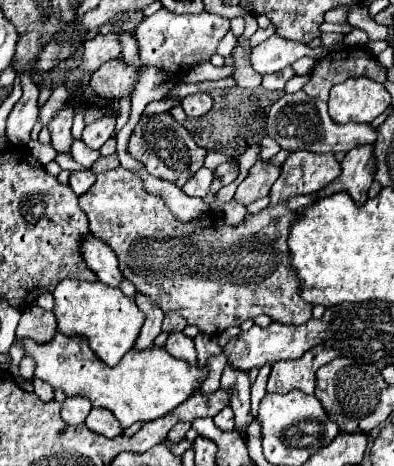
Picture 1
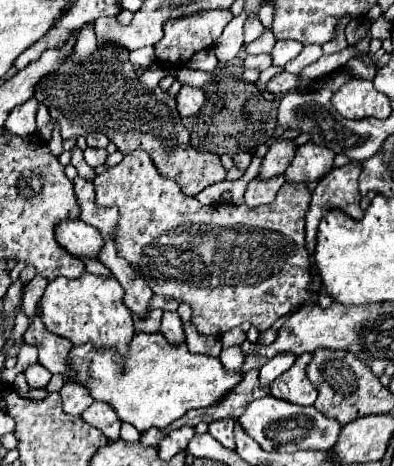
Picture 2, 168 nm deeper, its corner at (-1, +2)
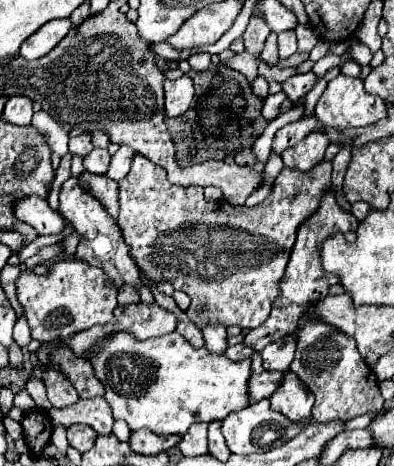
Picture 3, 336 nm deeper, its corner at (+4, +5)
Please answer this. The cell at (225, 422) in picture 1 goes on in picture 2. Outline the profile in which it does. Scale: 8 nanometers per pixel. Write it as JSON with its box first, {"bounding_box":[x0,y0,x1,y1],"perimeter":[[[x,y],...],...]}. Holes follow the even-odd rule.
{"bounding_box":[210,420,234,450],"perimeter":[[[218,420],[218,422],[210,422],[210,434],[226,448],[234,450],[234,436],[232,436],[232,428],[234,428],[234,420]]]}

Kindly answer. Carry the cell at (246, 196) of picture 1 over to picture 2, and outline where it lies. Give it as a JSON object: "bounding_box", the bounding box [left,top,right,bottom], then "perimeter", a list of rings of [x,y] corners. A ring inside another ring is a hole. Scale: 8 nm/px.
{"bounding_box":[258,140,296,178],"perimeter":[[[292,140],[274,142],[262,160],[258,178],[274,178],[278,174],[284,174],[284,170],[290,166],[294,158],[294,152],[296,152],[296,146],[292,144]]]}

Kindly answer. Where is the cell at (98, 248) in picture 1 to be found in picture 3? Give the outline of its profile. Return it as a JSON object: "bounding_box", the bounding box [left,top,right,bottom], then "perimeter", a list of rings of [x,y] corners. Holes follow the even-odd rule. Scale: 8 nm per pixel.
{"bounding_box":[15,195,65,235],"perimeter":[[[35,195],[21,199],[21,203],[17,203],[15,207],[15,215],[23,223],[29,223],[35,231],[39,231],[39,235],[55,235],[65,227],[61,213],[53,211],[45,199],[37,199]]]}

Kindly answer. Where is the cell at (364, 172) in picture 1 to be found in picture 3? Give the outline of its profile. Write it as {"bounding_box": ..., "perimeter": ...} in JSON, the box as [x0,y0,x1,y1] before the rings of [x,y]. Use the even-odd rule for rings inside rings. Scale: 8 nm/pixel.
{"bounding_box":[243,191,359,351],"perimeter":[[[327,191],[321,199],[321,207],[317,209],[315,215],[311,215],[297,231],[297,241],[293,245],[293,251],[291,251],[291,259],[287,263],[287,269],[285,269],[285,275],[279,283],[279,297],[277,297],[277,303],[273,303],[273,309],[271,309],[271,315],[269,319],[263,323],[263,325],[252,329],[247,334],[247,337],[243,339],[245,345],[249,345],[251,349],[255,351],[261,351],[265,345],[281,339],[281,337],[287,337],[287,335],[293,335],[297,329],[299,329],[299,319],[309,311],[309,307],[317,301],[317,299],[325,299],[327,291],[331,285],[339,283],[337,275],[329,275],[323,271],[321,267],[321,257],[319,257],[319,251],[321,251],[321,245],[323,241],[329,237],[329,235],[335,235],[335,233],[349,233],[351,231],[351,241],[355,239],[355,231],[357,231],[357,225],[359,221],[351,215],[351,213],[345,213],[337,201],[335,201],[335,193],[333,191]]]}

